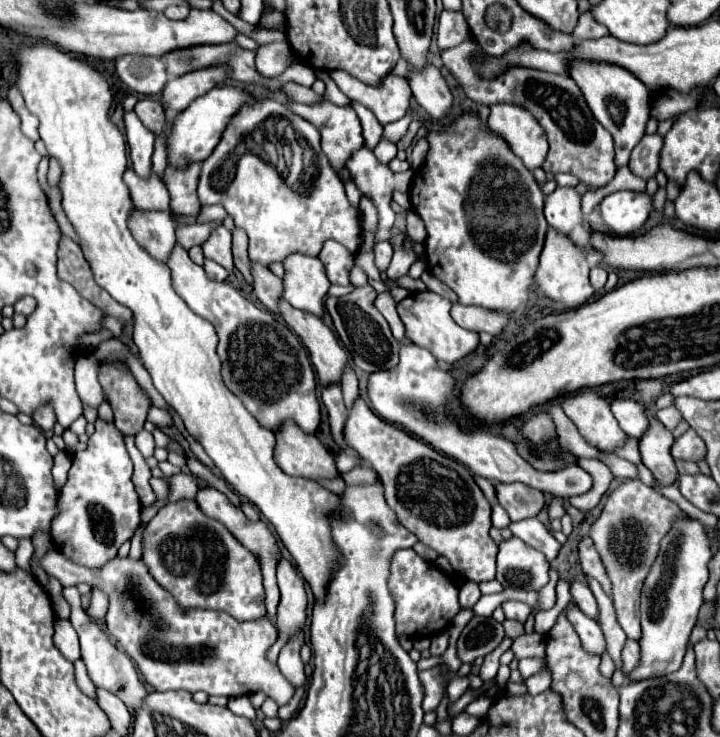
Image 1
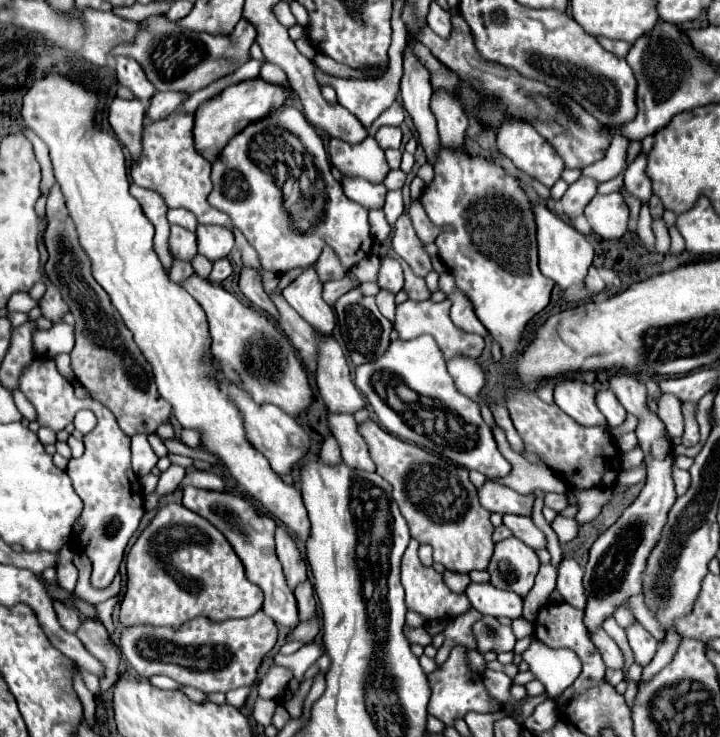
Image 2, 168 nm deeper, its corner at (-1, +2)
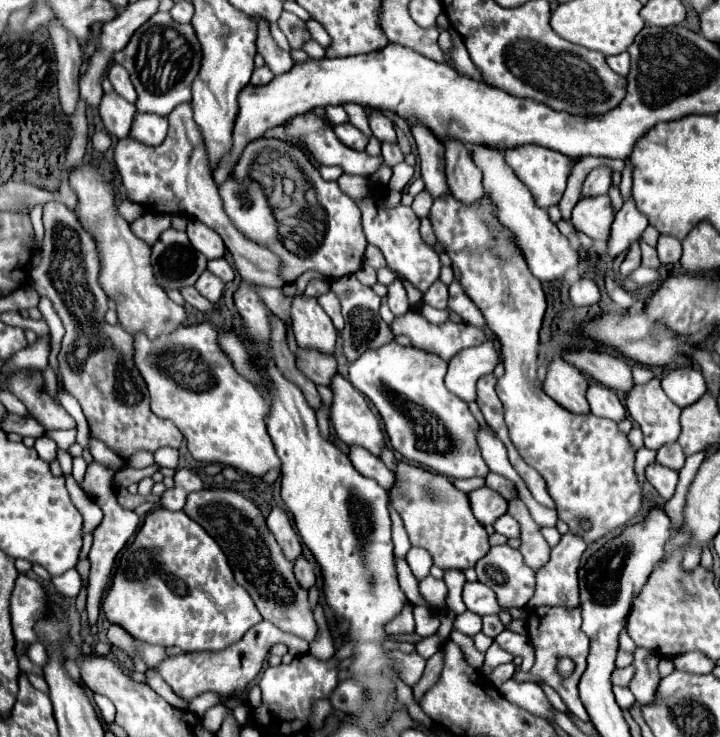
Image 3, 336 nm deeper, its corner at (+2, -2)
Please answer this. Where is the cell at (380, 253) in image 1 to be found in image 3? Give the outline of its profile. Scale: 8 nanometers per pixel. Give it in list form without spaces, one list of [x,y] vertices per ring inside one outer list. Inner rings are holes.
[[[394,280],[394,284],[388,286],[388,306],[390,306],[394,316],[402,316],[404,312],[410,310],[410,304],[408,304],[408,298],[406,298],[406,290],[400,284],[400,280]]]

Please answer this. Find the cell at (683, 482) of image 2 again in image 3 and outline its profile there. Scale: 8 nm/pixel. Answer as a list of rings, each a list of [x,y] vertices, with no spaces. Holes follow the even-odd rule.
[[[652,462],[652,464],[646,466],[644,476],[658,490],[658,494],[664,500],[670,500],[672,498],[672,494],[676,490],[676,484],[678,484],[678,472],[676,470],[670,470],[670,468],[664,468],[658,462]]]

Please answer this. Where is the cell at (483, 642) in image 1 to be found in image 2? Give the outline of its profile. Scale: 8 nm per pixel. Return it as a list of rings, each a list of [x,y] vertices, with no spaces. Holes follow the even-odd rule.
[[[483,616],[473,626],[473,636],[477,642],[477,650],[481,654],[493,650],[493,652],[509,652],[515,646],[515,636],[511,632],[511,626],[501,624],[493,616]]]

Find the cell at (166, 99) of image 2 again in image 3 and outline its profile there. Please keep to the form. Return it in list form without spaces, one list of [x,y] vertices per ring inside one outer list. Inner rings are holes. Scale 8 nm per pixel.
[[[136,114],[130,130],[130,138],[138,140],[140,144],[146,146],[156,146],[164,142],[168,130],[168,120],[160,118],[156,114]]]

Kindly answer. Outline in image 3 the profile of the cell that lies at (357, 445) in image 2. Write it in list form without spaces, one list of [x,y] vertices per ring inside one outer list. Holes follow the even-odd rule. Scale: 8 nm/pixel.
[[[352,446],[352,448],[350,448],[350,462],[354,464],[354,468],[356,468],[360,474],[376,480],[384,490],[390,490],[390,488],[392,488],[392,484],[394,484],[394,474],[386,468],[386,464],[384,464],[380,458],[372,456],[368,450]]]

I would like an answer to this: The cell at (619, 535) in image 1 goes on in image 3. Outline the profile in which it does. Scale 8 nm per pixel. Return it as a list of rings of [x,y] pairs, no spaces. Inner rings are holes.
[[[636,648],[634,666],[636,666],[636,674],[634,674],[628,688],[636,696],[638,704],[648,706],[648,704],[654,702],[656,692],[658,692],[658,684],[660,684],[658,658],[656,658],[656,654],[652,650]]]

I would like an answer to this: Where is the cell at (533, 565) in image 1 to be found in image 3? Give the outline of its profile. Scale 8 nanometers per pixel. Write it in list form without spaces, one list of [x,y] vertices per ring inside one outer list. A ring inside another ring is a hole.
[[[508,544],[494,546],[478,560],[476,574],[482,584],[494,590],[502,608],[524,608],[534,594],[534,570],[522,560],[522,554]]]

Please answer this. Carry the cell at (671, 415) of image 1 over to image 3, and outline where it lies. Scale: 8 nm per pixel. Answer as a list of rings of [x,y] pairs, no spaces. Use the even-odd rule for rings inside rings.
[[[660,378],[646,384],[634,384],[626,394],[626,410],[644,434],[644,448],[658,450],[668,442],[676,442],[680,434],[680,408],[660,388]]]

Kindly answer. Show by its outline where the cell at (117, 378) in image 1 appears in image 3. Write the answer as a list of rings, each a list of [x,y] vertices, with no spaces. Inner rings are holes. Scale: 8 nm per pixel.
[[[48,202],[44,206],[44,230],[46,236],[42,244],[42,258],[40,264],[30,270],[28,282],[40,296],[46,296],[52,302],[56,314],[60,316],[66,328],[66,334],[62,338],[62,350],[58,354],[58,380],[62,388],[80,402],[92,438],[104,442],[114,454],[124,458],[130,458],[134,452],[140,452],[142,446],[170,446],[178,450],[182,444],[180,430],[170,420],[162,420],[150,410],[148,388],[132,360],[132,336],[124,332],[122,326],[110,326],[104,322],[104,314],[108,310],[108,296],[98,284],[100,258],[96,242],[92,242],[92,236],[82,228],[76,212],[68,210],[60,202]]]

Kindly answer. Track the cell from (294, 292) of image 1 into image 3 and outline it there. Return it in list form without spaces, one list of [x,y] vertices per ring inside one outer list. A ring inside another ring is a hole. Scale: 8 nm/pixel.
[[[296,296],[292,304],[292,330],[298,348],[320,350],[320,354],[334,354],[336,328],[328,314],[318,306],[316,298]]]

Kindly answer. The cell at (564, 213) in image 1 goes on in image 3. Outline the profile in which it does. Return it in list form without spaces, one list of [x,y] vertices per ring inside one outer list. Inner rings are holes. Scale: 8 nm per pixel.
[[[598,166],[586,176],[582,196],[606,194],[610,190],[610,184],[612,184],[612,170],[608,166]]]

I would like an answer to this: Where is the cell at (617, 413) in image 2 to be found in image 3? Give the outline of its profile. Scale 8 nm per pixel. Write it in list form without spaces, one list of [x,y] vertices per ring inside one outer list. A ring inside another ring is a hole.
[[[590,384],[586,392],[586,400],[590,404],[590,414],[610,418],[614,422],[620,422],[626,418],[626,408],[618,400],[616,392],[610,388],[604,388],[602,384]]]

